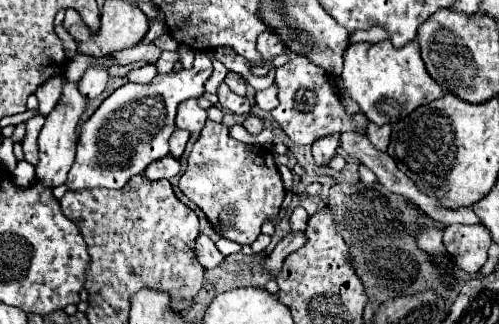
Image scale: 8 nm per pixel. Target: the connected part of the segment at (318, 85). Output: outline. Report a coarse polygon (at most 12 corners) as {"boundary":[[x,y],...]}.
{"boundary":[[300,55],[276,69],[270,113],[294,145],[364,133],[328,75]]}

